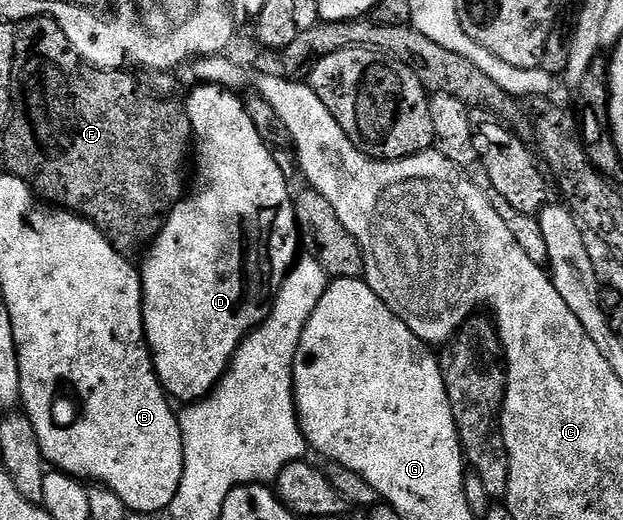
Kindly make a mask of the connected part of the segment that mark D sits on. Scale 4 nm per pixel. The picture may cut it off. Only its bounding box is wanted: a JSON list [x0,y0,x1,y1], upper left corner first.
[139,82,302,406]

